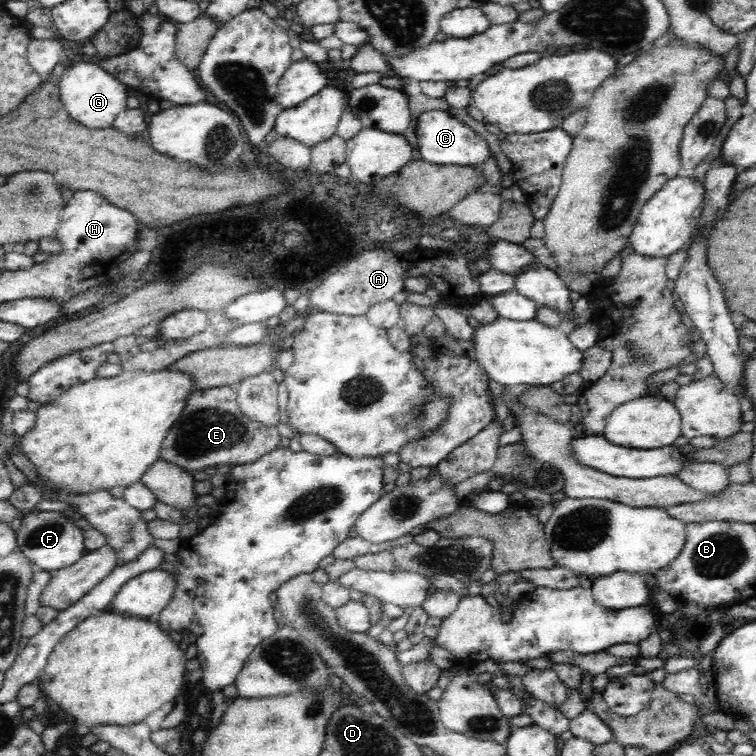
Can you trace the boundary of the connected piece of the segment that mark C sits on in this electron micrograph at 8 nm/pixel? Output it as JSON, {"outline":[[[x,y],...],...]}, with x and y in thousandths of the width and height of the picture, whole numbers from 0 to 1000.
{"outline":[[[566,146],[552,157],[550,180],[553,187],[552,208],[571,217],[628,218],[636,217],[648,206],[646,189],[611,159],[591,146]]]}

